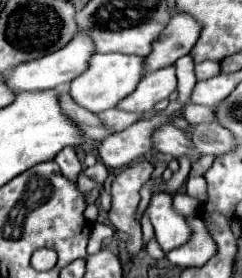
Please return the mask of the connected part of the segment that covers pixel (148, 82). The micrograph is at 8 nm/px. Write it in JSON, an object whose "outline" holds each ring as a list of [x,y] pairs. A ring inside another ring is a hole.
{"outline":[[[167,66],[155,72],[147,72],[145,78],[139,82],[137,90],[123,98],[117,108],[125,112],[137,112],[145,114],[151,112],[153,106],[165,98],[171,96],[171,92],[177,90],[177,78],[175,78],[175,66]]]}

